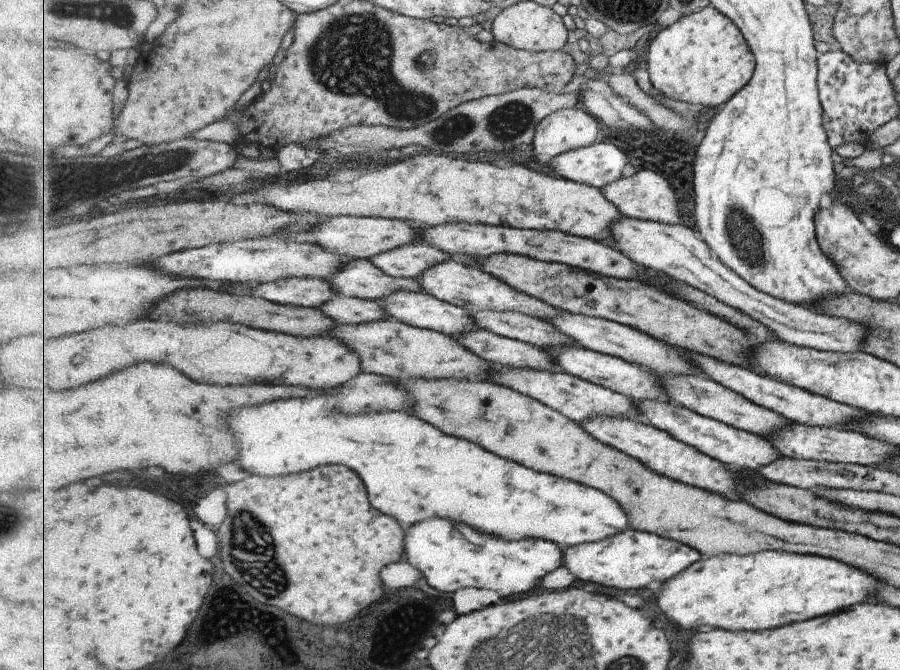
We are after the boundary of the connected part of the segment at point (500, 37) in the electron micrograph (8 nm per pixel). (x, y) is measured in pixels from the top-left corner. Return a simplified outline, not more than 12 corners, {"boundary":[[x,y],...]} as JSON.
{"boundary":[[533,1],[502,9],[499,42],[533,52],[560,51],[561,16]]}

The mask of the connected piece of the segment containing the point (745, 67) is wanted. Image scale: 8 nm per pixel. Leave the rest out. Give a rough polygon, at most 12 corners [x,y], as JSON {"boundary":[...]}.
{"boundary":[[709,5],[653,34],[646,68],[667,98],[727,104],[756,56]]}

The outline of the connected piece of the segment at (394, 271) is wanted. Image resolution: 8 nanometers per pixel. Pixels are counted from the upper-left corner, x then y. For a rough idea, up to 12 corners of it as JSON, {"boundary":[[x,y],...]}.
{"boundary":[[425,243],[403,246],[371,261],[385,274],[419,278],[453,258]]}

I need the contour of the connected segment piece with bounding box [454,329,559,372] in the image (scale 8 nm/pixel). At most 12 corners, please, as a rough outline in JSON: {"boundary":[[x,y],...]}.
{"boundary":[[487,329],[454,337],[473,354],[513,370],[559,371],[546,348]]}

